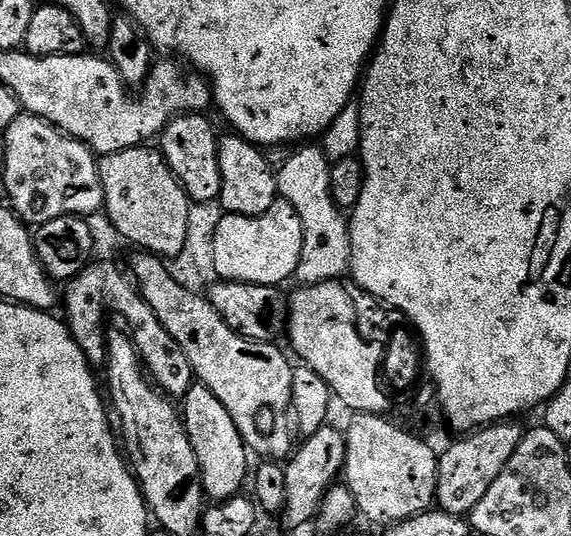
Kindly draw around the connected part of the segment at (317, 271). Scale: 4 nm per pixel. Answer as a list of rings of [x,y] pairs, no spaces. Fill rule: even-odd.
[[[303,144],[296,154],[288,153],[278,167],[275,179],[279,185],[279,198],[288,201],[301,216],[304,228],[300,264],[294,277],[300,283],[316,286],[318,282],[334,282],[348,273],[351,264],[351,232],[344,211],[333,200],[330,192],[332,163],[315,144]]]

